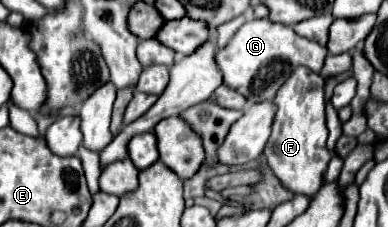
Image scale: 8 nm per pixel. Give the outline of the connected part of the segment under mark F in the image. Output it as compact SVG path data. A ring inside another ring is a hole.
M300 66L278 90L274 104L278 110L272 136L264 148L268 166L286 190L302 196L316 196L324 184L324 172L332 158L332 152L326 148L328 128L324 116L324 80L308 68Z

